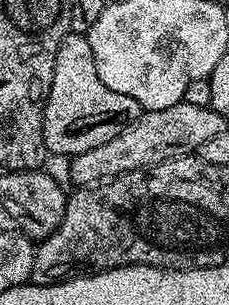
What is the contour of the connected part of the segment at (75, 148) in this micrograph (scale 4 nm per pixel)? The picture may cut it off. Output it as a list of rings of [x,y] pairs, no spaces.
[[[67,32],[60,42],[60,50],[56,50],[56,66],[52,74],[52,90],[44,106],[44,142],[47,153],[65,158],[73,158],[84,154],[84,150],[92,150],[96,146],[104,146],[104,142],[116,138],[120,130],[124,130],[133,120],[142,115],[144,109],[138,105],[136,98],[128,98],[128,94],[116,94],[116,90],[104,86],[100,82],[100,74],[96,74],[96,58],[92,58],[92,46],[88,38],[81,32]]]

